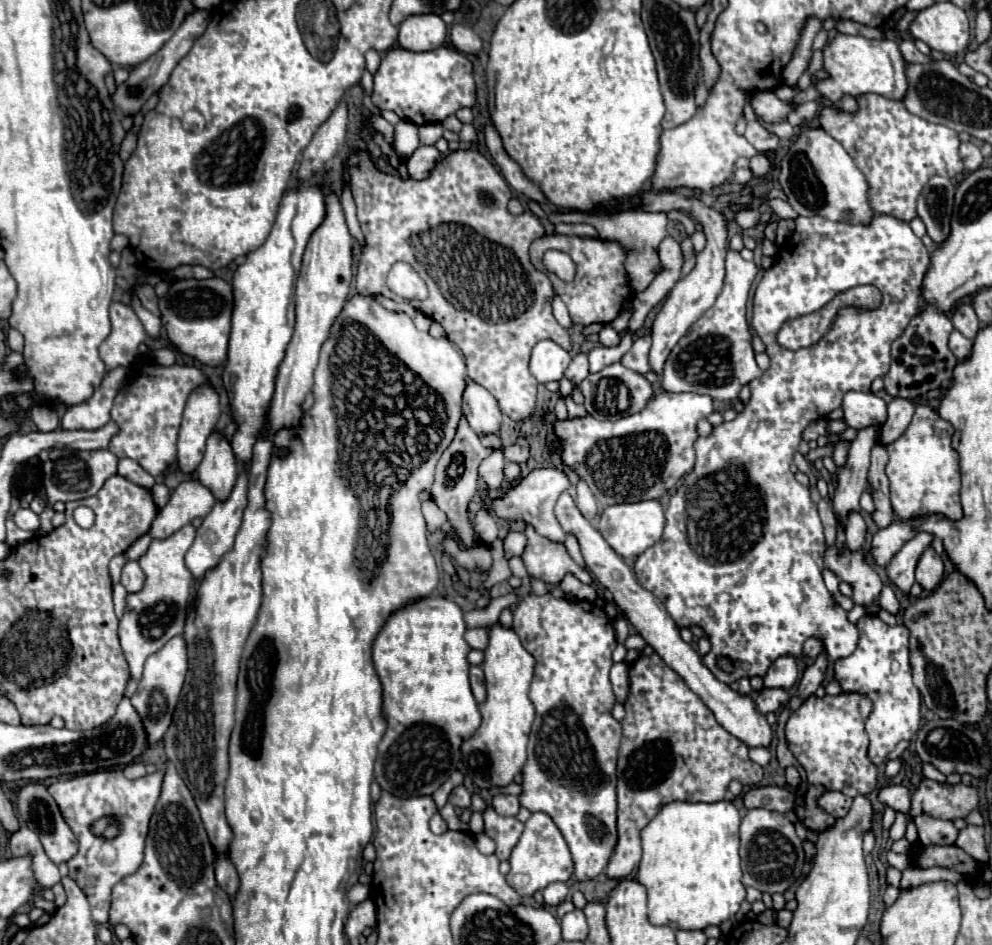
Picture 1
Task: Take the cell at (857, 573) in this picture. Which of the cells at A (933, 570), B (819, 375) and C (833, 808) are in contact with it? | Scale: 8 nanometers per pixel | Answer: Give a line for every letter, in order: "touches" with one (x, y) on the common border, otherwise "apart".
A: apart
B: touches (823, 557)
C: apart

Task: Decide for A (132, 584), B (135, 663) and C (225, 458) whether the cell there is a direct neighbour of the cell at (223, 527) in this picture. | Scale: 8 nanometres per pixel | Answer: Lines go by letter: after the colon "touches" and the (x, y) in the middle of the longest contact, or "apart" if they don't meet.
A: apart
B: touches (186, 554)
C: touches (232, 486)

